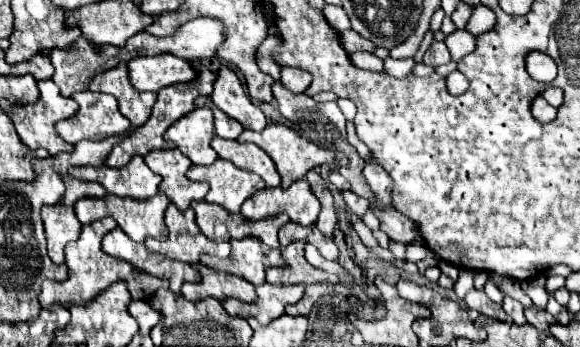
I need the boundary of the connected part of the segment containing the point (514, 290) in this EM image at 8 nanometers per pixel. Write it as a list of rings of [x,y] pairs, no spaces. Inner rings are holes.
[[[505,278],[505,280],[499,284],[499,290],[501,290],[505,296],[511,296],[511,298],[519,300],[523,306],[531,306],[531,304],[533,304],[533,302],[531,302],[531,298],[521,290],[519,282],[515,282],[515,280]]]

